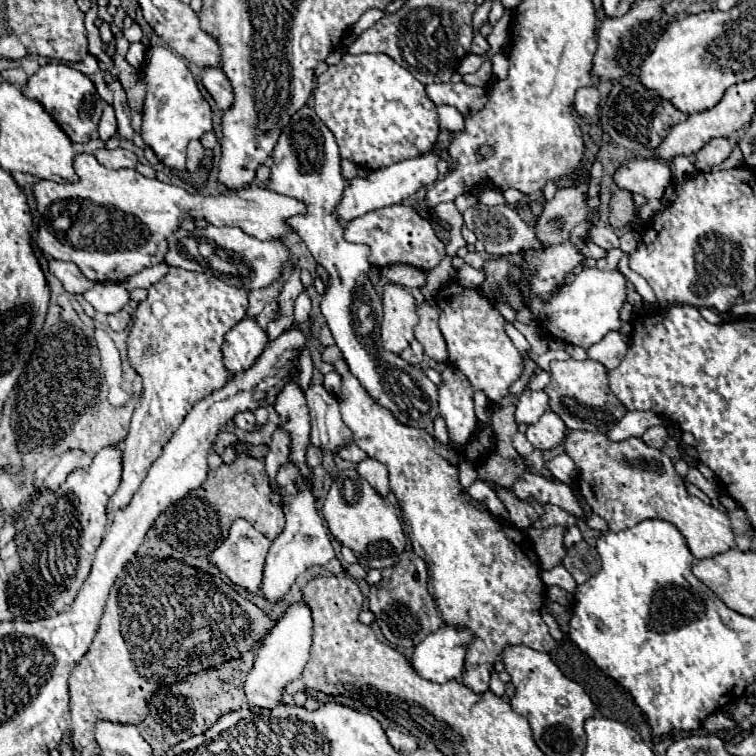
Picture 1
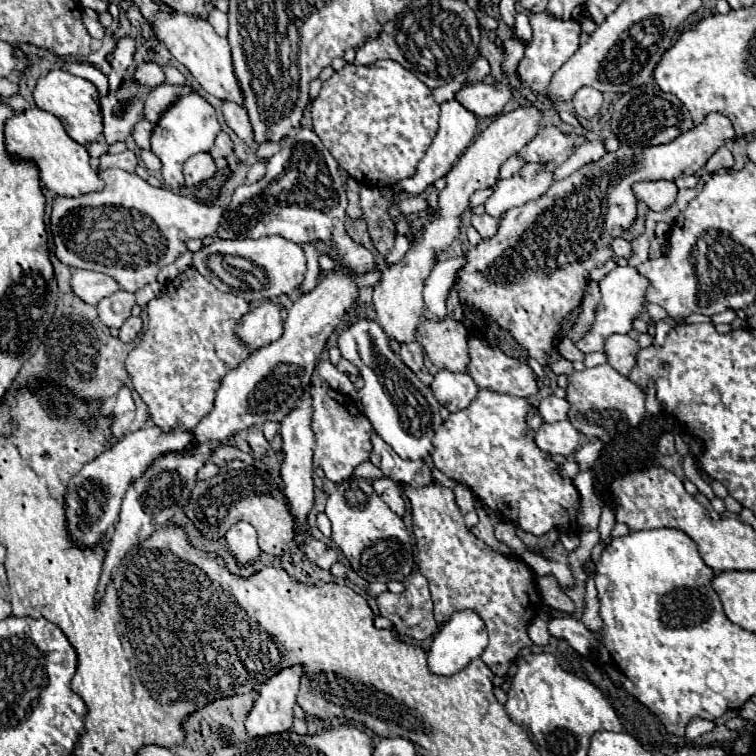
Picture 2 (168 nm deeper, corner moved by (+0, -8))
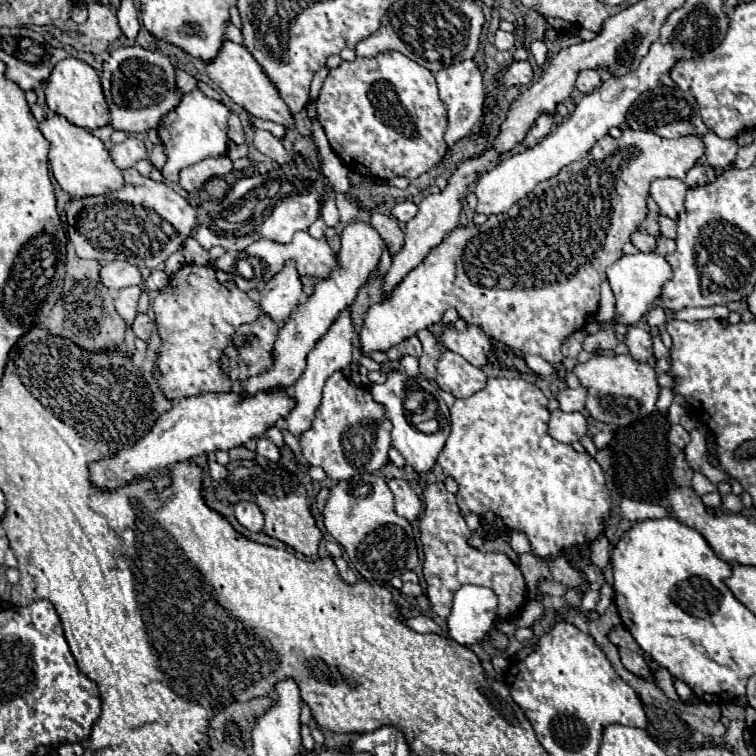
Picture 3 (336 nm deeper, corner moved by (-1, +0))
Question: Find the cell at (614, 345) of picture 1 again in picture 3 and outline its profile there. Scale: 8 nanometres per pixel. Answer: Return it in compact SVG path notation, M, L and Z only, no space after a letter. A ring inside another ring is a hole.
M628 327L628 333L620 335L618 339L628 347L628 355L632 355L632 359L640 363L646 363L648 359L652 359L652 341L648 331L640 327Z

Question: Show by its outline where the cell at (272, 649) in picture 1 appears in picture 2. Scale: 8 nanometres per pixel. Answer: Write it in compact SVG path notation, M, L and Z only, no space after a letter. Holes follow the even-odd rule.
M289 667L261 687L255 707L245 721L249 737L281 735L293 729L293 707L297 703L301 675L301 667Z

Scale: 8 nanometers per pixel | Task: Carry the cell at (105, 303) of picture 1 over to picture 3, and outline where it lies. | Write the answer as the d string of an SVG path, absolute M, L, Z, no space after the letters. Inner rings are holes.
M130 285L120 289L114 295L114 307L118 311L118 315L130 325L136 317L136 307L138 307L138 297L140 297L140 287L138 285Z

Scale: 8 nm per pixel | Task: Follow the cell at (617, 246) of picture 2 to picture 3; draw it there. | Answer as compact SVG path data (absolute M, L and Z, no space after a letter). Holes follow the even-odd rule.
M632 233L632 237L630 237L630 243L638 249L638 251L642 251L642 253L650 253L654 247L656 247L656 241L654 241L654 237L650 237L650 235L644 235L644 233Z

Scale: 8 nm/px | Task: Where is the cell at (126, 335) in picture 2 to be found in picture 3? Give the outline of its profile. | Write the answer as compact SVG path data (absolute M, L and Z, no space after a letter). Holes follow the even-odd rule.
M138 313L136 319L134 319L134 323L132 323L132 329L134 329L136 337L140 337L140 339L146 341L150 337L152 329L154 329L154 323L150 321L150 317L146 313Z

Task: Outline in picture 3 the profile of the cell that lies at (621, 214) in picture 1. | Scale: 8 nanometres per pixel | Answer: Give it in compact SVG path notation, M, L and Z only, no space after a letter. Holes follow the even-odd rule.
M650 197L648 199L648 217L640 223L640 227L638 227L638 231L640 233L646 233L646 235L660 235L660 229L658 229L658 205L656 205L656 201Z

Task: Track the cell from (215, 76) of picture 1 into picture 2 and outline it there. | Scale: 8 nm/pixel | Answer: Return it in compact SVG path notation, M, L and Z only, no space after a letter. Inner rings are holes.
M223 101L223 115L225 115L225 121L227 125L249 145L253 147L255 145L255 139L253 139L253 127L251 127L251 121L249 121L249 115L243 107L239 107L237 103L227 103Z

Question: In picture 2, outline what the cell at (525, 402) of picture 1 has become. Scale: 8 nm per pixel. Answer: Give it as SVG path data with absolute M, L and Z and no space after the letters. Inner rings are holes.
M555 395L547 397L547 399L541 399L539 403L539 411L541 411L541 417L543 421L547 423L555 423L555 421L561 421L561 419L567 419L567 411L569 411L569 401L567 399L559 399Z

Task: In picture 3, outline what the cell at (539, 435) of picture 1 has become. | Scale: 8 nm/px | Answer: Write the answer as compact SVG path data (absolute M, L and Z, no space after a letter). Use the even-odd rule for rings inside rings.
M554 411L548 421L548 433L552 439L560 443L574 443L580 441L588 431L586 419L580 413L564 413L564 411Z

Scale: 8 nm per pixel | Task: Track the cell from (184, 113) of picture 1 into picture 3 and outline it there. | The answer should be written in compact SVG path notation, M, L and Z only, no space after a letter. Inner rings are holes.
M190 91L188 95L182 97L178 107L172 109L158 125L158 135L162 145L166 147L166 157L168 157L166 165L162 167L162 175L166 181L176 183L184 167L200 163L206 157L226 153L228 115L230 111L220 101L210 99L200 91Z

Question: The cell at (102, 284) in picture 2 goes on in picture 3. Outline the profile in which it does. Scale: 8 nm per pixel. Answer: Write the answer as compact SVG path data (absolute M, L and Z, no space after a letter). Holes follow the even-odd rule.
M124 261L106 263L100 267L100 283L104 283L104 287L108 287L112 291L118 291L128 285L140 285L142 271L136 265L130 265Z

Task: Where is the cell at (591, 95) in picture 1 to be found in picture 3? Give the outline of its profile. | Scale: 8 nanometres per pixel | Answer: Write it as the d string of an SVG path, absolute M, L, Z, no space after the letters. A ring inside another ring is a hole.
M588 69L588 71L582 71L580 75L578 75L578 79L576 79L576 89L580 91L580 93L584 93L584 95L588 95L588 93L592 93L596 87L600 87L600 75L598 75L598 71L592 71L592 69Z

